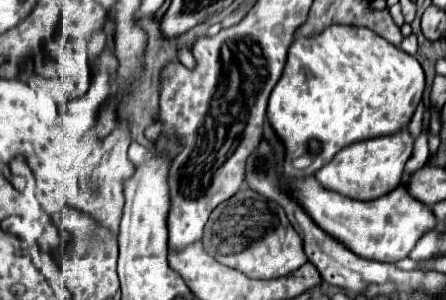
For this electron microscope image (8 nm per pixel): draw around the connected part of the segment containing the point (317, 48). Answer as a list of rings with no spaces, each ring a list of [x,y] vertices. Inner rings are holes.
[[[333,24],[313,38],[293,40],[283,76],[273,88],[273,96],[269,98],[267,108],[267,118],[287,148],[283,176],[291,180],[315,176],[329,160],[333,160],[339,150],[361,140],[391,136],[399,132],[409,124],[417,104],[421,102],[423,88],[425,74],[417,58],[397,46],[391,46],[389,42],[385,42],[385,38],[373,34],[373,30],[369,28]],[[301,156],[311,158],[311,166],[307,170],[293,168],[293,160]]]

